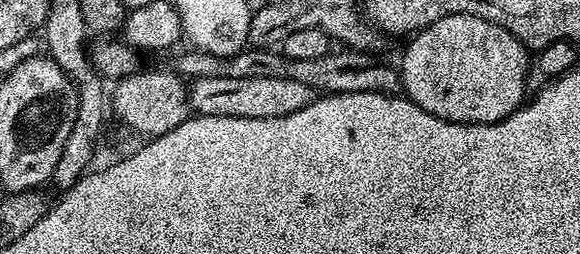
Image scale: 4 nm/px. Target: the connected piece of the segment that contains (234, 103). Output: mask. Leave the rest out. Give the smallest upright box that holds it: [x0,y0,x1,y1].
[189,77,315,118]

